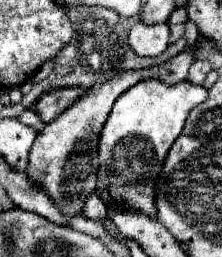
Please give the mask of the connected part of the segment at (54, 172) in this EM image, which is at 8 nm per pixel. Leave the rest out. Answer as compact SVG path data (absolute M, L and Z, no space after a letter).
M193 44L191 48L185 48L171 60L149 66L149 68L137 68L127 70L103 84L95 84L87 90L85 96L81 96L77 102L73 102L69 108L65 108L55 120L47 122L45 128L37 134L37 140L33 142L31 156L29 156L29 178L33 178L39 186L47 190L47 194L57 202L63 214L79 214L83 210L83 204L87 196L95 190L97 184L97 168L99 168L99 134L105 126L105 120L111 112L113 102L131 86L135 86L141 80L147 78L159 78L167 84L177 84L181 80L187 80L187 72L191 64L197 60L197 48L199 44Z

